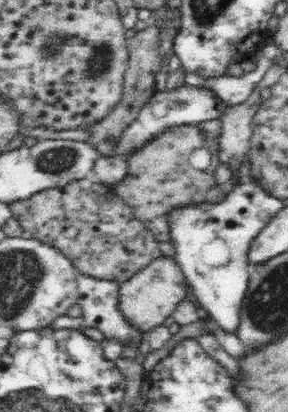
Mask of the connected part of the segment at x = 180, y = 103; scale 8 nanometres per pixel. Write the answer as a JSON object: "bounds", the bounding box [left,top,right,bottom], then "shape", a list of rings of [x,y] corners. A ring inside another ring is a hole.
{"bounds":[115,86,224,158],"shape":[[[184,86],[174,91],[156,91],[140,109],[138,119],[126,130],[116,146],[115,154],[125,158],[140,145],[145,146],[148,139],[164,134],[170,126],[196,125],[205,121],[218,119],[222,114],[224,102],[210,90],[199,87]]]}

